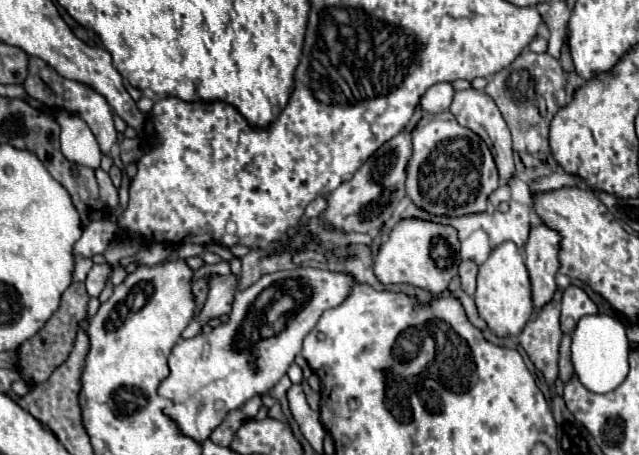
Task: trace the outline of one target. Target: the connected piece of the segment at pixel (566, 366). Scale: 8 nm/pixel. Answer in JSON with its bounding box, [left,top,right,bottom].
[560,335,574,383]

